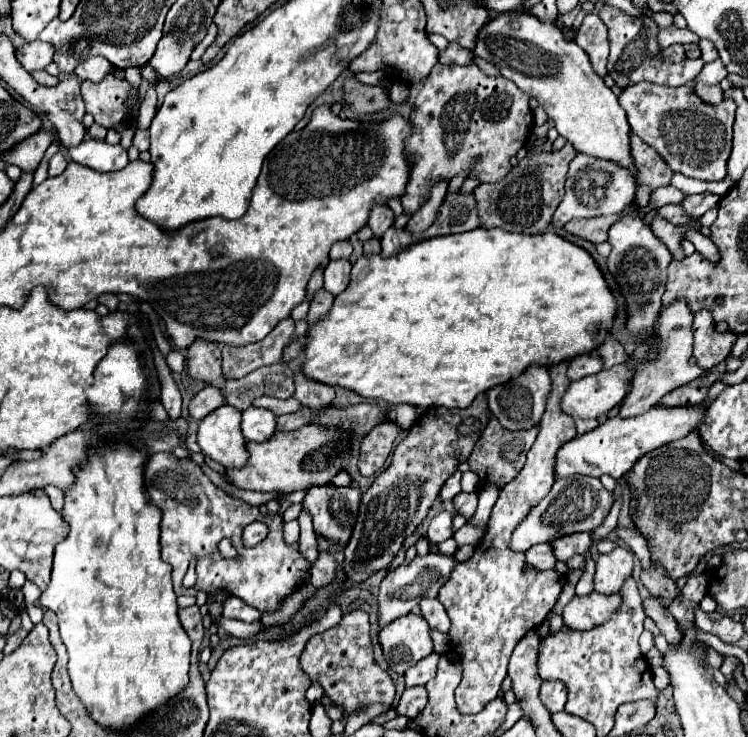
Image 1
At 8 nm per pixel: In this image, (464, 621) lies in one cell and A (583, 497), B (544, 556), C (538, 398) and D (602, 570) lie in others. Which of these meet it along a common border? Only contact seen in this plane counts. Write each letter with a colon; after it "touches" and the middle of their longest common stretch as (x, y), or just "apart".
A: touches (523, 520)
B: touches (533, 567)
C: touches (548, 394)
D: apart

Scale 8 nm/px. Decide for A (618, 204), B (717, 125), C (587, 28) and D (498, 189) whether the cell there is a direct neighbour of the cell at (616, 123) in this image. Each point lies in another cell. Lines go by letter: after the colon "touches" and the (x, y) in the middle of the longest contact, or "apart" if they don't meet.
A: touches (609, 161)
B: touches (626, 114)
C: touches (589, 59)
D: touches (572, 145)

